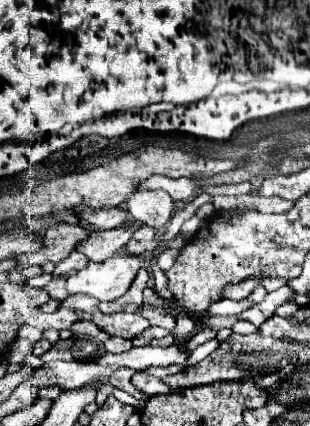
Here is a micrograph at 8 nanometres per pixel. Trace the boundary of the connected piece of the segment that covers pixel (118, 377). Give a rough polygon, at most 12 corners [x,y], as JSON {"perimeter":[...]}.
{"perimeter":[[119,369],[109,377],[109,383],[127,391],[135,399],[149,397],[133,387],[133,369]]}

